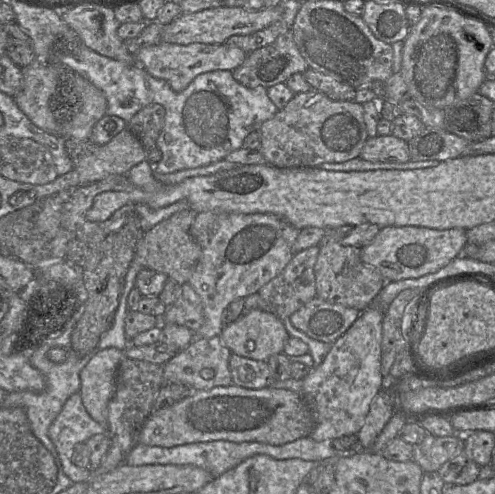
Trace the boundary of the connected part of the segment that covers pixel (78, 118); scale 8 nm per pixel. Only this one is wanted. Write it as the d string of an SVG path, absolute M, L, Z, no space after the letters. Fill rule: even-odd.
M35 60L21 69L22 88L13 98L32 123L44 132L60 138L91 140L95 124L107 115L108 102L103 92L66 66Z

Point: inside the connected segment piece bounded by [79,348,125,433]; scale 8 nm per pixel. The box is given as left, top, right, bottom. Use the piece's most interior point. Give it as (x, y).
(98, 378)

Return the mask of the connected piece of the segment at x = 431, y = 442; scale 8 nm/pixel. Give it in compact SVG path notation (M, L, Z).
M428 434L421 443L413 445L413 461L424 472L437 472L446 461L463 450L463 435L440 437Z

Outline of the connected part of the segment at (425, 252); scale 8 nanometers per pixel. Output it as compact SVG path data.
M386 226L361 250L361 259L377 269L387 282L419 278L436 272L462 254L467 243L463 228L433 229L422 226Z

